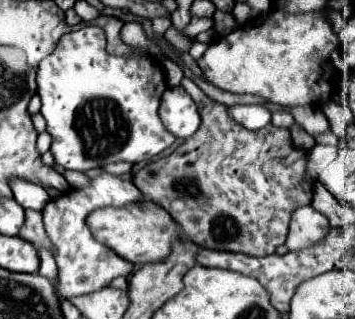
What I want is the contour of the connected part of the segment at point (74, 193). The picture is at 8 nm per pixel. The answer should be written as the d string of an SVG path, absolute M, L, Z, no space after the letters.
M102 172L100 176L92 178L86 188L72 188L68 192L62 192L58 198L50 200L42 214L44 214L44 228L46 234L54 246L54 260L58 266L58 282L54 284L56 294L62 298L74 298L82 294L96 292L100 288L110 286L110 282L118 276L128 276L132 272L132 264L120 258L114 250L106 248L98 240L94 240L90 228L86 226L86 218L92 214L92 210L104 208L104 206L124 206L144 200L144 196L136 190L136 186L130 180L122 180L120 176Z

